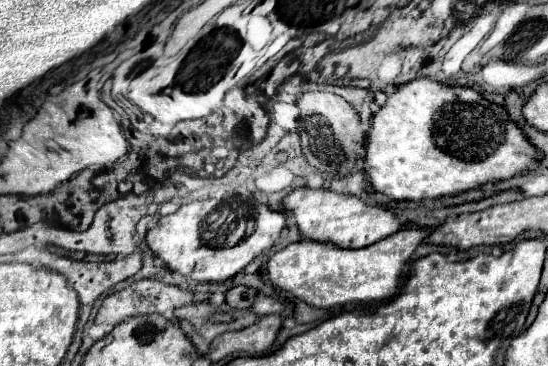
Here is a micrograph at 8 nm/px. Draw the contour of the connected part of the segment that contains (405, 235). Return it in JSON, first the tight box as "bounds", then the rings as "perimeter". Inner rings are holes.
{"bounds":[266,226,434,308],"perimeter":[[[412,226],[364,248],[340,248],[330,242],[302,240],[276,252],[268,262],[266,274],[272,284],[290,292],[290,296],[318,308],[330,308],[346,302],[370,304],[388,300],[398,288],[404,264],[432,230],[434,228]]]}

